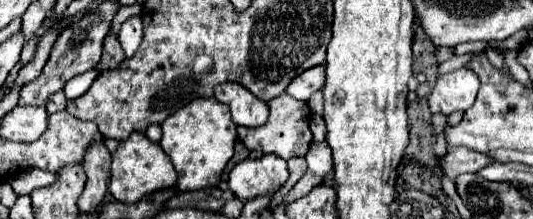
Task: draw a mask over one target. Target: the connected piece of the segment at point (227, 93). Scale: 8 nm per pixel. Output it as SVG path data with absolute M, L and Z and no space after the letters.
M222 83L214 87L214 97L230 107L236 125L260 127L268 121L268 105L238 83Z

